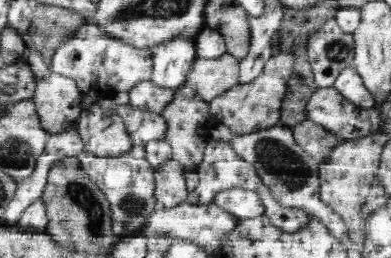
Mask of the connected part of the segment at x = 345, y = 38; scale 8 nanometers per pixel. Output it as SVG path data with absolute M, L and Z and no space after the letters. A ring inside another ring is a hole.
M330 19L307 42L307 58L318 89L333 87L338 74L353 64L355 42L352 34L339 30Z

